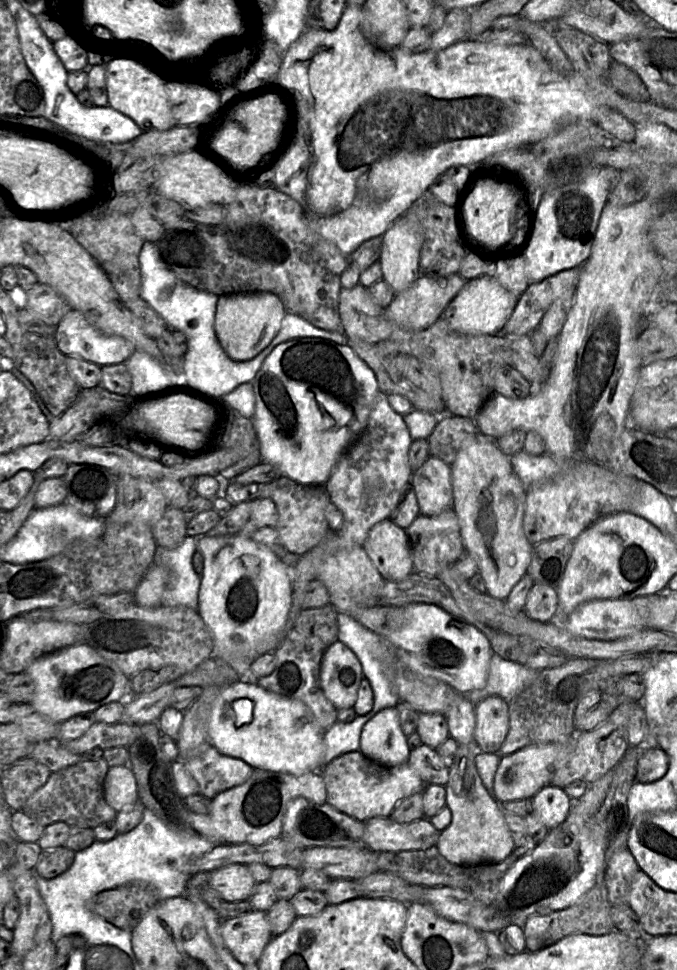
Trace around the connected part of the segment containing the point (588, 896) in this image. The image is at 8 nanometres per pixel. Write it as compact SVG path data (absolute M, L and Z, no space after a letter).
M603 880L603 884L596 884L574 905L568 908L549 914L530 916L522 928L525 936L526 950L537 952L571 935L586 934L600 936L610 933L615 930L610 916L611 906Z

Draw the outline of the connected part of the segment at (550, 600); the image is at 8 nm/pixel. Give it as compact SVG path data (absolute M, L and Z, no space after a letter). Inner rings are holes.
M534 583L528 593L524 611L528 617L548 622L558 617L557 590L549 585Z

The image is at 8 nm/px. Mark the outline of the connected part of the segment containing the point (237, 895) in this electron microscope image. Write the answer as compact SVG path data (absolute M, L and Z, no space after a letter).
M230 864L209 873L208 885L226 902L248 901L256 882L247 865Z

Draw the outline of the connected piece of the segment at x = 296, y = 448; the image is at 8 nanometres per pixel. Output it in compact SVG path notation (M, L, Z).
M301 337L278 344L266 357L252 380L255 395L254 427L257 433L262 462L276 467L282 476L304 485L325 485L343 452L365 430L373 404L380 392L373 370L348 345L319 337Z

